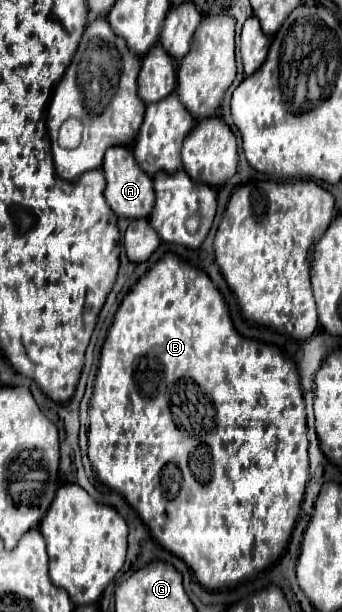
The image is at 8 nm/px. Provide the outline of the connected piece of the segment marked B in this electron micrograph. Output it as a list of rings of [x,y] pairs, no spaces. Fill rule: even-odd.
[[[178,256],[162,258],[124,298],[114,322],[108,330],[106,342],[100,352],[100,368],[94,382],[94,394],[90,400],[90,428],[88,428],[88,456],[98,478],[120,492],[128,504],[138,512],[140,520],[148,526],[152,538],[168,552],[184,560],[194,572],[196,582],[206,590],[230,588],[242,584],[250,576],[266,570],[286,550],[308,484],[308,434],[306,434],[306,410],[300,390],[300,378],[294,362],[284,358],[276,346],[266,346],[254,340],[242,338],[230,320],[228,308],[208,278],[206,272],[184,264]]]

